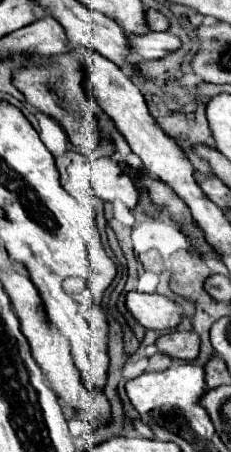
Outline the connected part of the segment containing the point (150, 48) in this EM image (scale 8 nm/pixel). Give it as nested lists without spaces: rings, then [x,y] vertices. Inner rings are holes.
[[[145,33],[145,35],[129,35],[129,49],[137,53],[141,59],[159,59],[165,53],[181,47],[181,41],[171,33]]]

